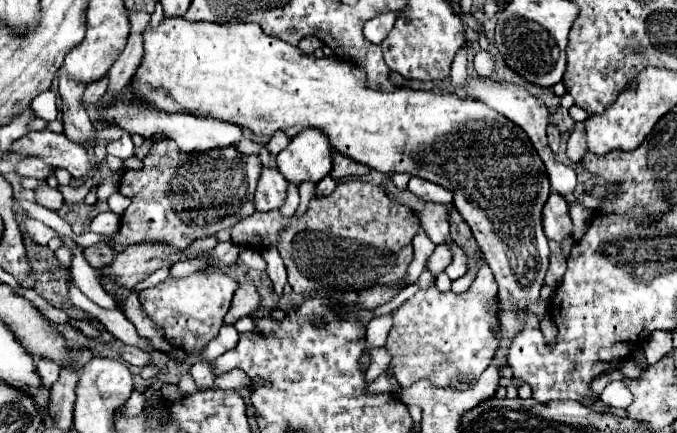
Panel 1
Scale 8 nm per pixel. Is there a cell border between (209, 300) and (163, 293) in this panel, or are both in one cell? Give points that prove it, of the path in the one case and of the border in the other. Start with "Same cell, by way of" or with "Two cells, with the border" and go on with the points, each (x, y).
Same cell, by way of (186, 301)

